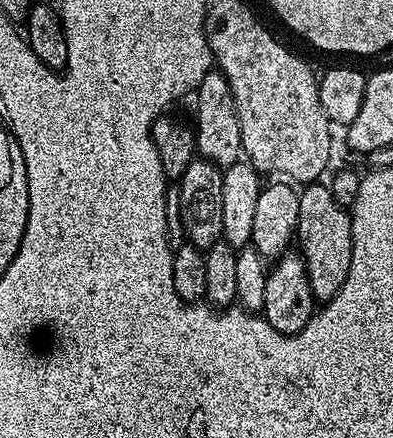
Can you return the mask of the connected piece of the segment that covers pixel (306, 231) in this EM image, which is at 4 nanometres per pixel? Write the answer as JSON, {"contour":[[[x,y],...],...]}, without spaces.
{"contour":[[[312,182],[300,191],[297,248],[305,262],[309,286],[316,301],[332,300],[337,290],[345,286],[349,262],[353,262],[353,230],[350,211],[333,198],[326,183]]]}

